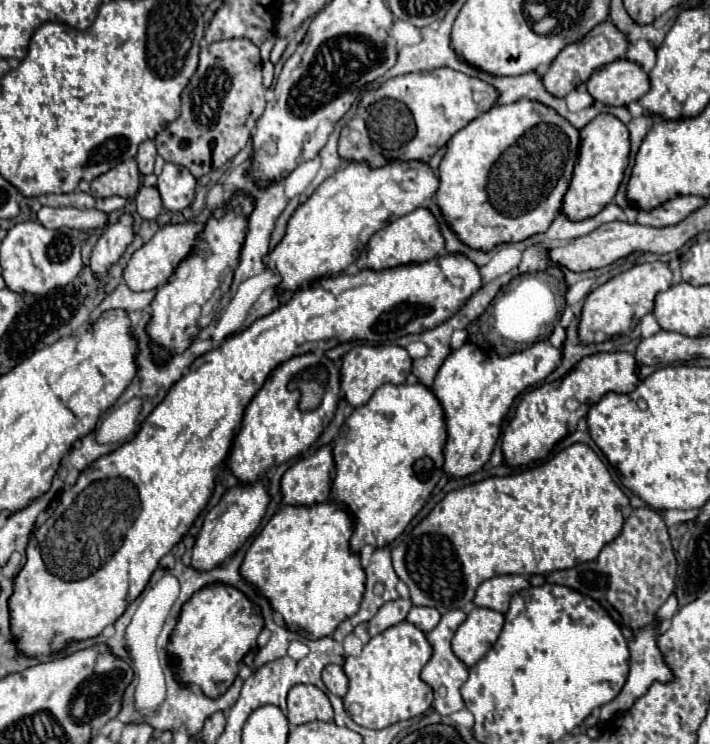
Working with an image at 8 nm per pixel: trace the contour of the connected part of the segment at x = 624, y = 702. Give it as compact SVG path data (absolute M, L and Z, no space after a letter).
M650 625L646 627L646 631L634 633L634 641L628 643L632 655L630 675L618 697L602 707L600 721L610 721L622 711L628 711L632 703L648 691L650 683L670 681L670 669L666 667L666 663L662 663L662 653L658 651L656 637L658 637L658 625Z

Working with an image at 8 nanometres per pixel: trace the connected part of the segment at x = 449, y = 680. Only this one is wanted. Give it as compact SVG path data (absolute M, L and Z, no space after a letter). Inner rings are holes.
M452 609L452 611L448 611L448 613L442 615L440 623L438 623L430 633L426 633L426 639L428 639L428 643L432 645L432 657L430 657L430 661L422 667L420 679L432 687L432 691L434 691L434 703L432 703L432 707L434 707L440 715L452 715L452 713L464 709L464 699L462 699L462 695L460 695L460 687L462 687L464 681L468 679L468 669L466 669L466 665L464 665L464 663L452 653L452 649L450 649L450 641L452 641L452 637L454 637L456 629L458 629L464 621L466 621L466 613L460 611L460 609Z

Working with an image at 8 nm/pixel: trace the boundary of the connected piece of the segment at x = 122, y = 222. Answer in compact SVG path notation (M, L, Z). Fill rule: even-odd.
M124 213L118 223L112 223L104 229L90 255L90 269L98 281L102 281L108 269L122 257L134 235L134 221L128 213Z

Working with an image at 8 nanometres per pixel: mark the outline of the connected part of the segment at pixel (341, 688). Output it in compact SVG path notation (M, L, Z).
M326 665L322 671L322 681L326 689L338 697L344 697L348 691L348 679L340 665Z

